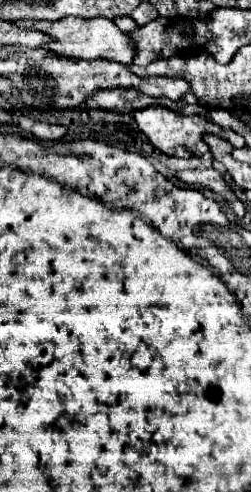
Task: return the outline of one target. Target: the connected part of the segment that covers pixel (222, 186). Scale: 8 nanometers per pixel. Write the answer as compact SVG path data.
M206 169L206 171L182 171L178 175L178 179L180 181L186 181L188 185L204 185L204 187L208 187L214 193L220 193L220 195L224 195L228 191L226 181L214 169Z

